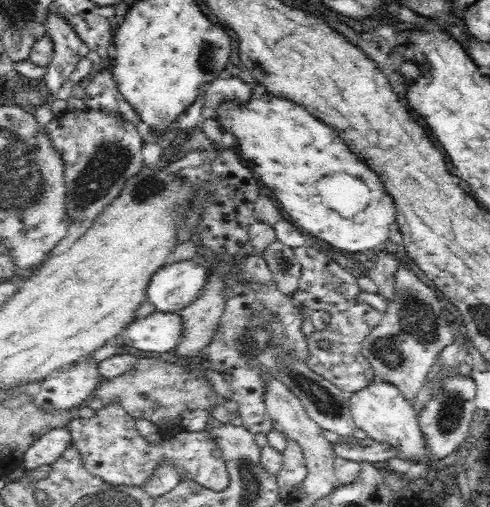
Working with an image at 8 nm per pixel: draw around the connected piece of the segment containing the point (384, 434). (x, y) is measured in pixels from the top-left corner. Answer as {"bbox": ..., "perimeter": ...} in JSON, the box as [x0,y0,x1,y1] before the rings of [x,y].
{"bbox":[348,379,423,458],"perimeter":[[[376,379],[348,395],[350,415],[357,428],[366,431],[369,437],[380,441],[389,439],[389,443],[397,444],[402,458],[420,457],[423,454],[422,434],[418,419],[415,418],[412,406],[403,398],[401,391],[383,379]]]}

